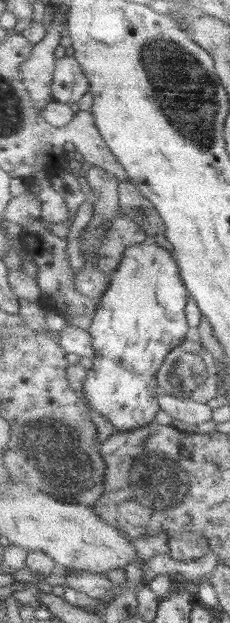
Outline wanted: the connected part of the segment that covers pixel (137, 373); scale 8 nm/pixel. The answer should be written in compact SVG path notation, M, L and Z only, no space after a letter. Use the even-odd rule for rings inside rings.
M150 238L137 246L127 248L123 262L115 276L109 281L109 288L102 300L97 303L96 313L93 315L90 328L87 330L92 338L92 345L96 347L97 355L91 359L92 368L88 370L85 380L85 397L83 398L93 410L104 415L118 431L140 429L153 423L159 413L159 395L177 391L181 385L186 390L194 389L199 381L185 361L173 368L167 379L157 379L161 366L165 365L167 357L171 364L181 356L173 353L177 346L185 341L189 331L186 307L191 299L188 288L180 275L180 267L173 253L163 248L162 240Z

